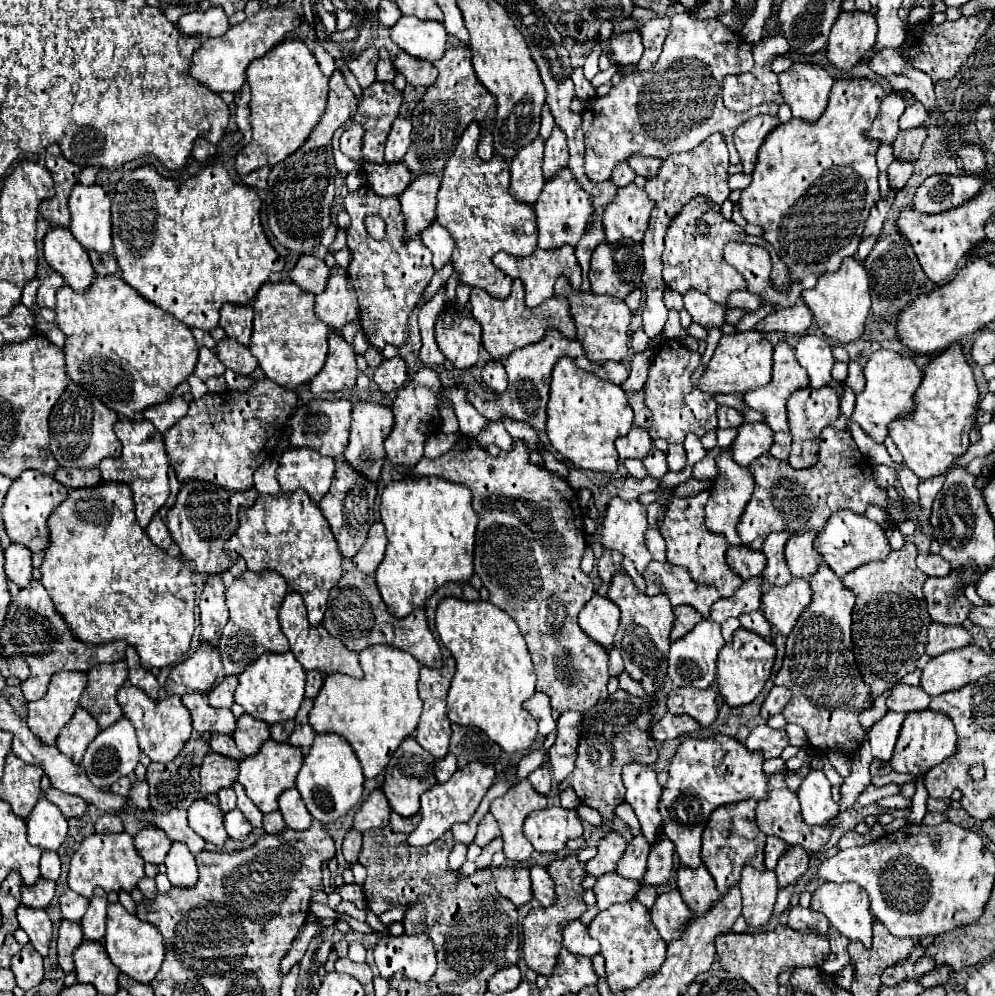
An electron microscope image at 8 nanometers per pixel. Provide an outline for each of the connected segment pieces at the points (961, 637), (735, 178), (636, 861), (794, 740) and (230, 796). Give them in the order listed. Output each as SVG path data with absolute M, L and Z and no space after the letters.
M932 623L928 629L928 645L926 645L926 655L938 657L946 651L962 649L972 643L970 633L962 625L940 625Z
M744 173L734 174L728 176L728 185L732 191L744 191L750 185L750 177Z
M638 835L634 837L626 851L624 851L624 857L620 859L618 863L618 869L616 873L626 877L626 879L642 879L644 873L646 873L646 861L648 861L648 853L650 853L650 845L648 841Z
M787 724L786 726L786 732L789 738L789 744L796 747L804 747L807 738L804 733L804 730L796 724Z
M222 789L222 791L218 793L218 799L220 799L220 809L222 809L224 813L236 809L236 793L234 793L232 789Z

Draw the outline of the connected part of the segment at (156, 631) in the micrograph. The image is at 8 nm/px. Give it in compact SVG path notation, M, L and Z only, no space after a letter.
M102 483L92 489L76 489L50 515L50 547L46 549L42 585L46 587L56 613L64 617L78 641L102 645L124 639L140 655L144 669L164 669L178 665L190 649L194 635L194 585L192 571L186 561L168 557L156 547L146 531L136 523L134 501L130 489L118 483Z

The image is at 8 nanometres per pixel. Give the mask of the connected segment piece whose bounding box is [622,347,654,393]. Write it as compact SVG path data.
M648 347L646 351L636 353L636 355L632 357L632 361L630 361L630 377L622 383L622 389L624 389L626 393L628 393L628 391L636 393L636 391L640 391L640 389L644 387L644 383L648 381L648 367L650 367L652 357L654 357L652 347Z

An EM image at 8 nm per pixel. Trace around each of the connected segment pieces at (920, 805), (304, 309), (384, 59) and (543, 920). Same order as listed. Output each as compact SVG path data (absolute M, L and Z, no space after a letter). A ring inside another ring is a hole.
M924 777L916 781L918 789L916 789L916 795L912 797L912 813L908 817L908 823L922 823L924 815L926 815L926 799L928 799L928 793L926 793L926 787L924 787Z
M264 283L254 301L252 301L252 309L254 309L254 331L252 331L252 343L250 343L250 351L252 355L258 359L258 365L264 369L266 377L278 385L282 385L284 389L296 389L304 383L308 383L312 377L316 377L320 373L320 369L324 367L326 355L328 355L328 325L322 325L322 321L318 321L316 313L314 313L314 293L306 293L302 291L298 285L290 283Z
M382 47L380 49L380 61L378 61L378 81L382 83L392 83L394 77L396 77L396 71L394 71L394 65L392 65L392 59L388 55L388 51Z
M574 855L554 861L548 871L550 877L556 883L556 901L550 907L536 907L530 909L530 913L526 915L524 923L522 923L522 933L524 933L524 943L522 943L522 951L524 951L524 961L530 969L534 969L538 975L550 977L550 973L554 971L560 947L562 947L562 929L570 923L582 917L582 913L588 909L584 899L582 899L582 881L584 881L584 863L580 863Z

